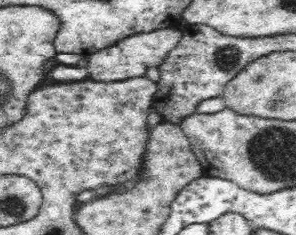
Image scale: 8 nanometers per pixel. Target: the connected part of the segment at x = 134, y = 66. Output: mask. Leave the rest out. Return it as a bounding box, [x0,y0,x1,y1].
[83,26,181,82]

